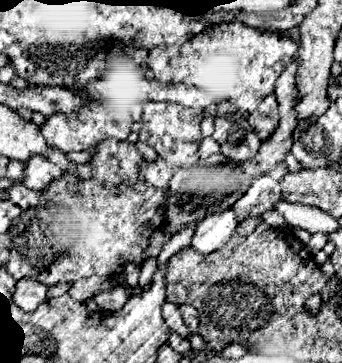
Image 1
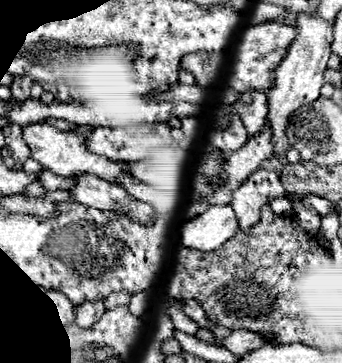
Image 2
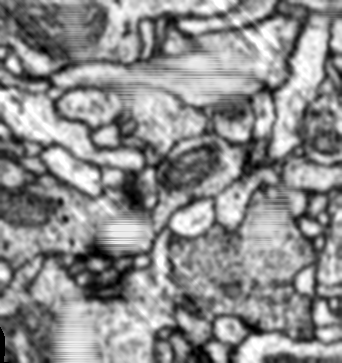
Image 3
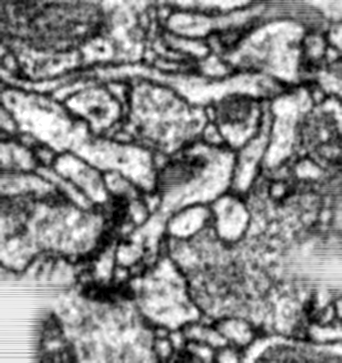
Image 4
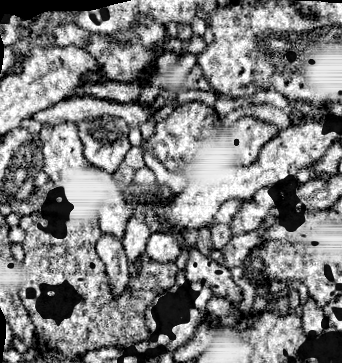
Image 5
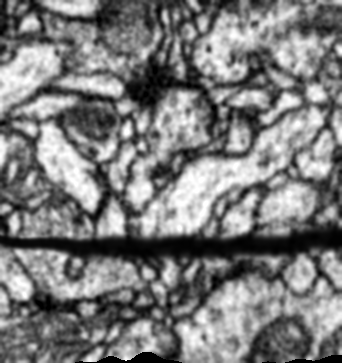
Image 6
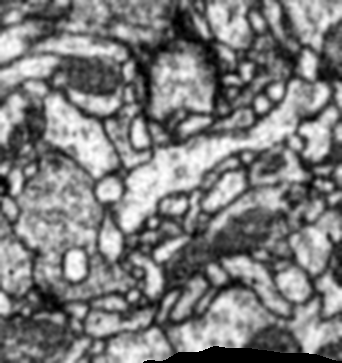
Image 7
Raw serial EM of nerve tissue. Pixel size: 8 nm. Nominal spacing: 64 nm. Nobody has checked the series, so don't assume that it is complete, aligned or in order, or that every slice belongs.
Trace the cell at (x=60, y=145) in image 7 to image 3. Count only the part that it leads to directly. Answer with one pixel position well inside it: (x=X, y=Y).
(x=306, y=64)

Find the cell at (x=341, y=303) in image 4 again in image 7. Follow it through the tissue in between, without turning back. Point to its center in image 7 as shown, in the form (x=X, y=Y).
(x=1, y=302)

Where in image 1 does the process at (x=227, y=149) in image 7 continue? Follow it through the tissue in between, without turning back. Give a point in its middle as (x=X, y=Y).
(x=12, y=137)

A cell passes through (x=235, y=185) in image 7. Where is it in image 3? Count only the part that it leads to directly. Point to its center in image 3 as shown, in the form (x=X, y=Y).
(x=85, y=177)

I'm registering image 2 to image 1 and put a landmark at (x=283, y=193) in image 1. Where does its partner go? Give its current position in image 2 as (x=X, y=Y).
(x=280, y=180)

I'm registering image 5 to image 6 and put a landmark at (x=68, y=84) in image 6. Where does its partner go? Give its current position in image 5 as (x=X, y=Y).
(x=75, y=93)

